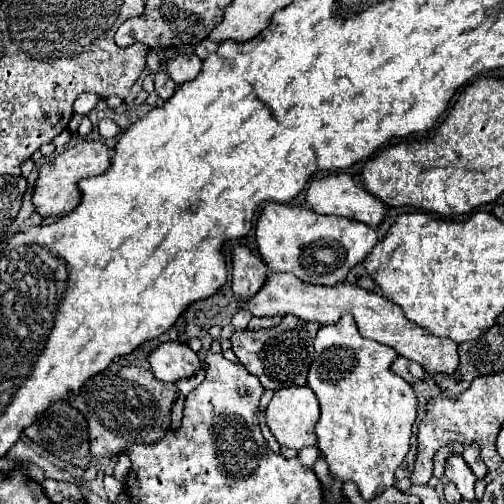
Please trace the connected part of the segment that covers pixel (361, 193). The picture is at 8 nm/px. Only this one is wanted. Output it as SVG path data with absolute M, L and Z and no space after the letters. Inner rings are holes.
M347 173L313 179L309 189L307 189L307 203L315 213L341 215L341 217L361 221L361 223L371 225L371 227L381 225L385 219L385 205L375 195L371 195L367 189L363 189L359 183L355 183L353 177Z

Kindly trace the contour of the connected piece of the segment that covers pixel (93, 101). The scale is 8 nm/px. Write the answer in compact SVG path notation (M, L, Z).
M83 93L83 95L79 95L79 99L75 101L73 111L75 111L75 113L81 113L81 115L87 115L99 101L101 101L99 95L95 95L95 93Z

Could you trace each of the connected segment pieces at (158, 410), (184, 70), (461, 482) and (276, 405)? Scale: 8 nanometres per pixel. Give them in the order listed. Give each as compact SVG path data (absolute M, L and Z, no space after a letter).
M113 363L107 371L91 377L79 395L69 397L69 403L85 413L85 419L89 421L91 455L101 459L117 457L133 443L157 443L163 439L171 425L171 409L177 395L177 385L157 381L151 371Z
M195 54L189 56L177 55L177 57L173 57L173 59L167 61L167 75L177 85L181 85L181 83L187 83L187 81L195 79L202 64L203 61Z
M453 453L453 455L447 457L445 477L457 485L457 491L461 493L463 499L467 499L467 501L473 501L475 499L473 487L475 487L477 477L473 475L473 471L469 469L469 465L465 463L465 459L461 455Z
M303 385L303 387L285 387L275 391L267 411L267 425L271 429L271 433L275 435L275 439L279 441L279 445L283 447L291 447L291 449L303 449L303 447L313 447L317 445L317 437L315 437L315 421L319 419L319 403L315 393Z

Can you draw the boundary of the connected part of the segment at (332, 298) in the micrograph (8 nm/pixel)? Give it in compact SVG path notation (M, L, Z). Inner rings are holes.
M271 273L267 277L267 283L263 285L263 289L255 297L245 301L243 309L249 309L255 317L273 317L273 315L291 313L291 315L297 315L305 321L317 321L321 325L335 323L341 317L341 313L349 313L355 319L359 333L363 337L375 339L377 343L391 345L395 351L399 351L401 357L413 359L419 365L423 365L423 369L427 373L451 375L451 373L455 373L455 369L459 365L459 353L457 353L455 341L437 339L427 329L409 321L399 305L395 305L393 301L385 299L379 293L365 291L357 285L337 283L333 287L317 287L317 285L303 283L301 279L297 279L289 273Z

